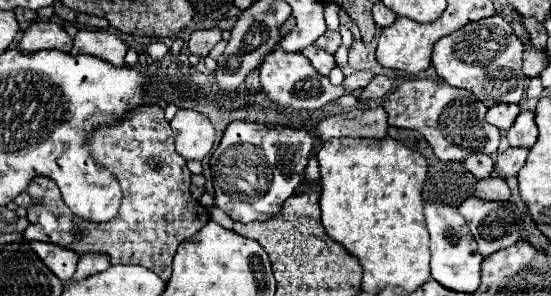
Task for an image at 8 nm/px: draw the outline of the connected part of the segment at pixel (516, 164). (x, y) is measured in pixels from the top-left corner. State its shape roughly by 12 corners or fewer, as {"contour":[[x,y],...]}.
{"contour":[[508,148],[498,154],[494,172],[510,178],[520,172],[528,148]]}

